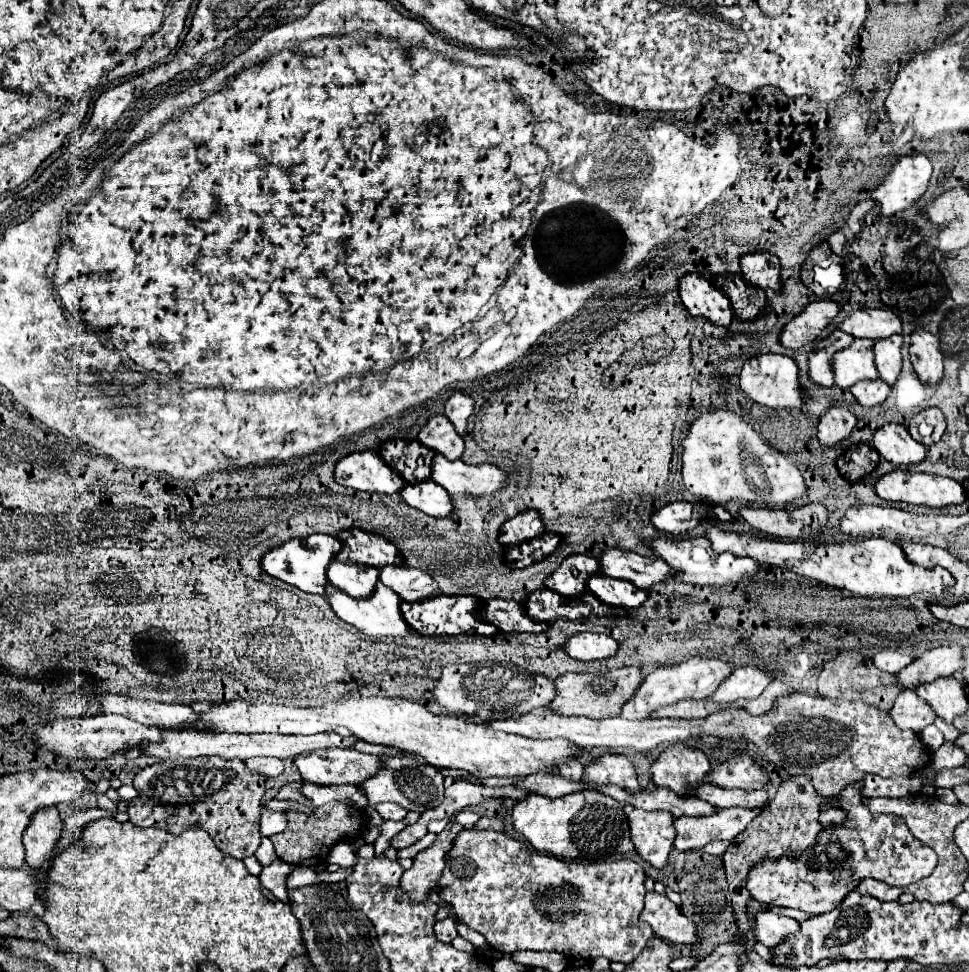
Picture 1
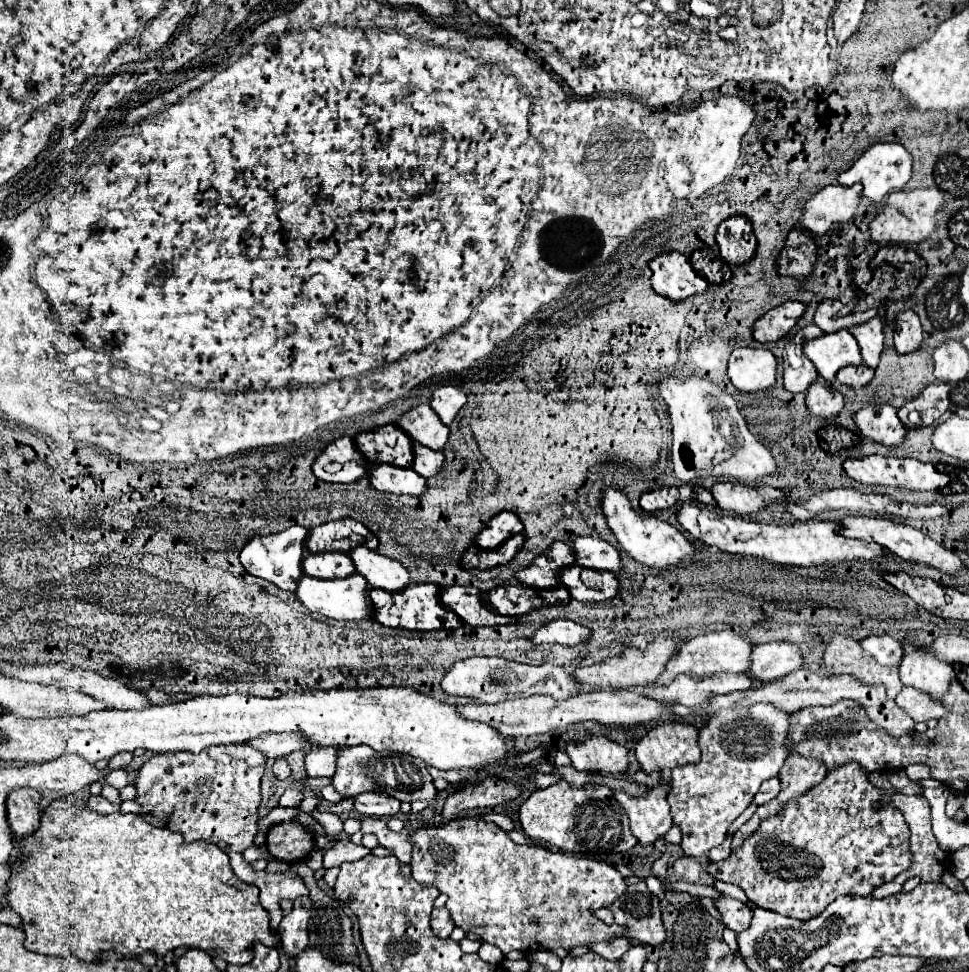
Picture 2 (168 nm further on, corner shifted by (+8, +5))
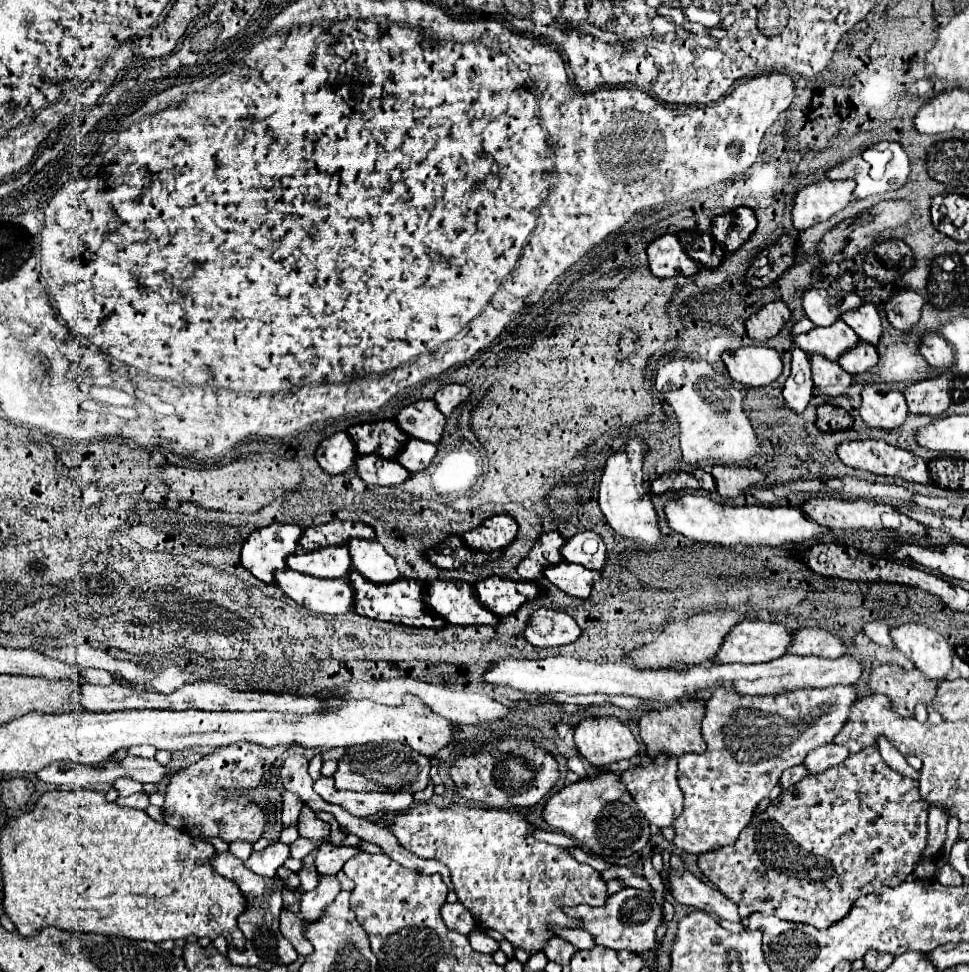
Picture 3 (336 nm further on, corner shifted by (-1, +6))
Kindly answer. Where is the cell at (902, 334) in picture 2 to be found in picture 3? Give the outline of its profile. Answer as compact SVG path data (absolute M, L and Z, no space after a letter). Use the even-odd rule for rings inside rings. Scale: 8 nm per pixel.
M900 290L898 294L894 294L884 304L884 310L886 310L888 322L894 328L910 330L912 326L916 326L922 306L924 306L924 300L922 300L922 296L918 292L914 292L914 290Z

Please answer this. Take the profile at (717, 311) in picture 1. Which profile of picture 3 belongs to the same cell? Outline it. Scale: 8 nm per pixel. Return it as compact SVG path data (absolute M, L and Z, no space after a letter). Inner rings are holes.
M664 234L650 242L646 254L650 270L658 278L692 276L698 272L698 264L692 258L688 258L680 238L674 234Z

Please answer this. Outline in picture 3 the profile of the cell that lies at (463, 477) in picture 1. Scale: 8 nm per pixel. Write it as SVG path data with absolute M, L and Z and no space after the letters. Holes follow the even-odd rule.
M410 438L408 446L404 446L404 450L400 452L400 458L396 458L396 460L408 472L418 472L418 470L428 468L428 464L432 462L434 454L436 454L436 446L434 444Z

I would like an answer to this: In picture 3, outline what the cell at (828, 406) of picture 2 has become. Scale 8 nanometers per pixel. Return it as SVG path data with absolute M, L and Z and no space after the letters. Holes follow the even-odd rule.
M808 354L808 358L812 366L812 380L820 394L836 398L852 384L852 376L838 362L828 362L822 354Z

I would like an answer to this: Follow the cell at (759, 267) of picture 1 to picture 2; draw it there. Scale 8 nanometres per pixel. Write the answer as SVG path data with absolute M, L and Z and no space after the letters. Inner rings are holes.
M731 217L723 221L717 229L717 245L721 257L737 267L749 263L757 251L757 239L751 231L751 223L745 217Z

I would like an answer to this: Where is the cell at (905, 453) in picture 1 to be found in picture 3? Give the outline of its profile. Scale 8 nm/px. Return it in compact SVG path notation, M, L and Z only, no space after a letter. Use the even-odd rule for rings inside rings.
M868 386L862 390L860 416L870 428L892 430L892 428L900 426L908 416L908 406L906 406L904 394L900 390L878 392Z

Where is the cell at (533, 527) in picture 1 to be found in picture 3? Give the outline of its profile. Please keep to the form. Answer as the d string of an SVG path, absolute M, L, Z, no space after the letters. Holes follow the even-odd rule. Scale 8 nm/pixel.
M498 514L484 520L478 528L464 532L462 540L474 550L502 550L516 538L516 530L518 526L508 514Z

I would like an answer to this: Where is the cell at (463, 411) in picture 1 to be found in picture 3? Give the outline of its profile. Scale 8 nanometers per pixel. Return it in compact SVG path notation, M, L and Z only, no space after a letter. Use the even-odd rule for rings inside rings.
M448 384L444 388L440 388L436 394L434 394L434 402L438 406L438 410L444 414L444 416L450 416L450 412L462 402L466 400L470 394L470 390L462 384Z

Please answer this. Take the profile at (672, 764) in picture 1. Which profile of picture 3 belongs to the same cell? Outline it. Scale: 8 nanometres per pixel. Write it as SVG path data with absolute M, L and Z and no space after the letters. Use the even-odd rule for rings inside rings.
M688 700L688 702L676 702L668 708L656 710L656 712L644 712L638 726L640 726L640 736L648 748L648 756L654 758L660 752L672 754L672 756L682 756L688 752L704 752L706 742L700 732L700 724L704 718L704 702L702 700Z

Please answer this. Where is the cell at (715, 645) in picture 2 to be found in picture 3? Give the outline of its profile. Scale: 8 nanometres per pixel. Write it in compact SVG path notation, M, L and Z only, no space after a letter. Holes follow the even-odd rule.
M744 620L732 628L714 656L718 664L760 664L786 654L792 644L792 632L780 622Z

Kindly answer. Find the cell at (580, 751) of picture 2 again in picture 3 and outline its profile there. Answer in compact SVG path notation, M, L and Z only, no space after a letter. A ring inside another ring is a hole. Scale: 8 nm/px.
M588 716L574 730L578 752L594 766L606 766L638 754L630 728L612 716Z

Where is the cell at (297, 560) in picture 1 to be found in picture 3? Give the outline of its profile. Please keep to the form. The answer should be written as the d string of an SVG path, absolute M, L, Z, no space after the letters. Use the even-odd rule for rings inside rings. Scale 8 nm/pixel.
M270 524L254 530L242 546L240 564L258 580L274 584L274 572L286 570L286 556L296 552L300 526Z

